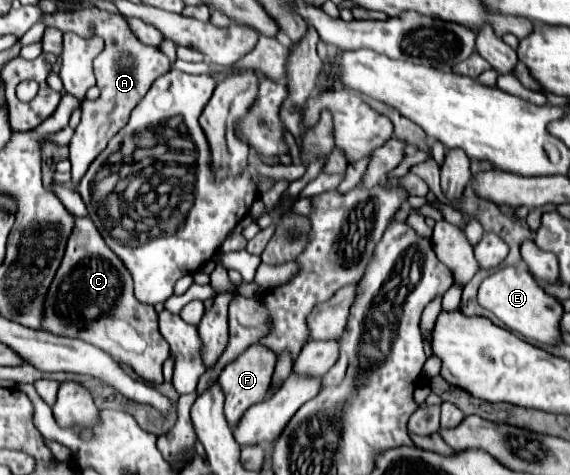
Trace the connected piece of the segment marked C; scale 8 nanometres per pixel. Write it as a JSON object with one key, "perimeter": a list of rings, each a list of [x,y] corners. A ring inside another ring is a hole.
{"perimeter":[[[77,219],[75,229],[73,229],[67,249],[65,249],[65,257],[49,287],[51,289],[43,303],[43,321],[41,321],[43,331],[49,331],[59,337],[87,341],[87,343],[103,349],[105,353],[109,353],[115,361],[129,365],[143,381],[153,383],[153,385],[163,383],[161,365],[169,357],[169,345],[157,329],[157,311],[153,305],[145,305],[135,299],[129,269],[107,247],[107,243],[103,241],[101,233],[97,231],[97,227],[93,225],[91,219]]]}

